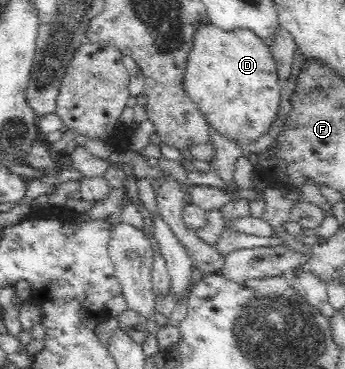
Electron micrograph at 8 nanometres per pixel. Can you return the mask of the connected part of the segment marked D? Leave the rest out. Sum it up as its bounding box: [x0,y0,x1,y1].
[183,23,280,149]

